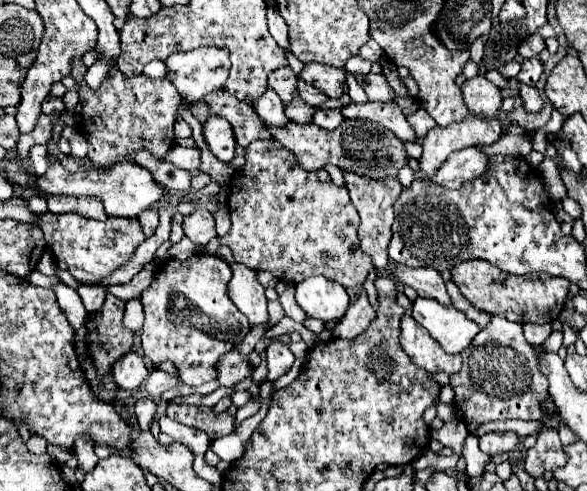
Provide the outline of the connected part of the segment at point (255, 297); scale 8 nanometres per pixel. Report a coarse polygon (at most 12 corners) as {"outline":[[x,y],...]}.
{"outline":[[231,264],[229,298],[251,326],[269,320],[257,272]]}

